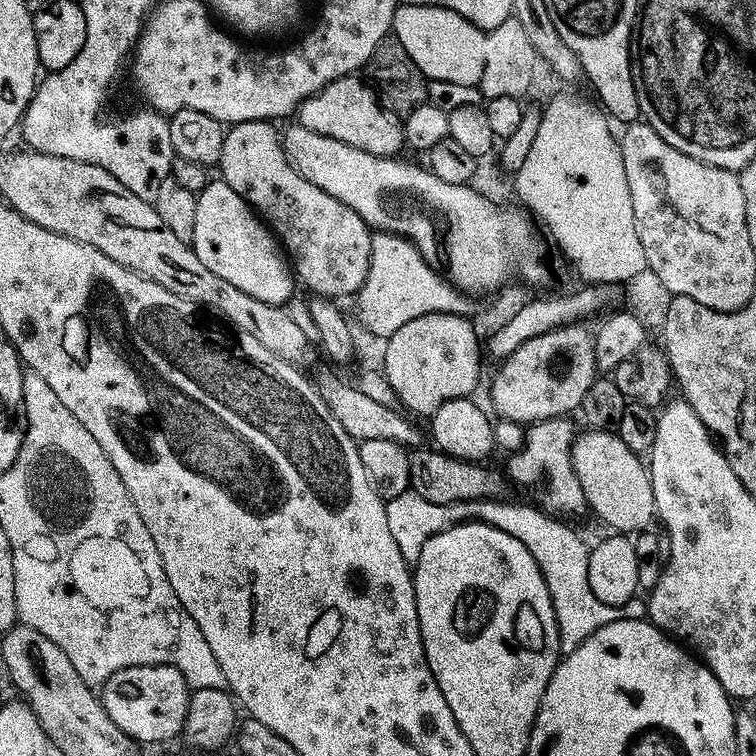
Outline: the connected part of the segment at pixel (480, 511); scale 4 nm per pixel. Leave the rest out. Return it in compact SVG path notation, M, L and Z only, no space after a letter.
M409 490L398 494L398 498L387 501L384 509L386 510L386 518L390 526L390 534L394 534L394 542L398 542L398 550L402 550L402 558L410 566L415 565L422 546L431 536L452 527L453 524L466 524L469 522L489 524L506 534L510 534L510 538L518 538L518 542L522 542L522 546L526 546L526 550L530 550L534 562L538 562L538 570L542 570L542 578L546 582L546 590L550 590L550 598L554 606L556 625L558 626L561 653L567 654L578 650L578 646L582 646L582 642L586 642L586 638L590 638L590 634L594 634L598 629L610 622L622 619L645 619L646 604L643 599L633 598L627 600L619 608L615 608L606 602L598 602L598 598L594 598L594 590L590 590L590 582L588 581L590 544L589 541L584 541L568 525L571 523L565 522L563 519L557 518L541 510L539 507L536 507L536 509L531 508L528 504L510 504L504 499L485 498L482 500L459 500L456 504L439 504L438 502L426 502L426 498L422 498L416 492Z

